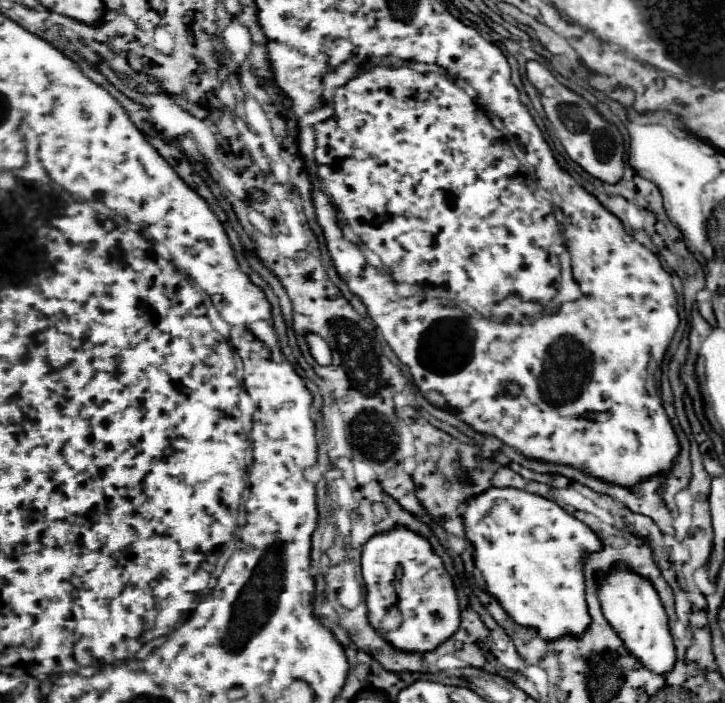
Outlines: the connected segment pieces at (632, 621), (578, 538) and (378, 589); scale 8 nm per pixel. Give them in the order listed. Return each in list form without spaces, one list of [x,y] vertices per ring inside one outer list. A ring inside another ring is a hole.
[[[617,567],[613,573],[601,579],[599,583],[599,601],[603,607],[603,615],[617,633],[617,637],[623,641],[627,651],[651,673],[663,675],[669,673],[675,665],[675,645],[669,633],[667,615],[661,605],[661,599],[653,585],[635,575],[629,573],[625,567]]]
[[[491,487],[479,497],[471,497],[465,503],[463,513],[465,537],[473,547],[475,567],[483,573],[485,589],[491,593],[505,613],[523,627],[531,627],[545,641],[557,641],[559,637],[581,637],[591,625],[591,615],[585,601],[585,577],[581,573],[583,557],[603,549],[599,537],[581,521],[565,513],[555,501],[513,489],[513,487]]]
[[[395,527],[387,533],[371,537],[363,547],[361,567],[367,589],[367,621],[371,621],[371,625],[375,625],[375,629],[379,629],[379,633],[383,633],[383,637],[387,637],[391,645],[395,645],[395,649],[403,649],[407,653],[429,653],[459,629],[461,613],[453,581],[445,571],[441,559],[431,551],[431,545],[417,533],[411,533],[405,527]]]

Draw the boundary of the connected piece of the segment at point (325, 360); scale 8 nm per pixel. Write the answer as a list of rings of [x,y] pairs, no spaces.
[[[305,333],[305,341],[309,345],[309,351],[311,351],[313,359],[319,365],[329,365],[331,363],[331,349],[317,333]]]

